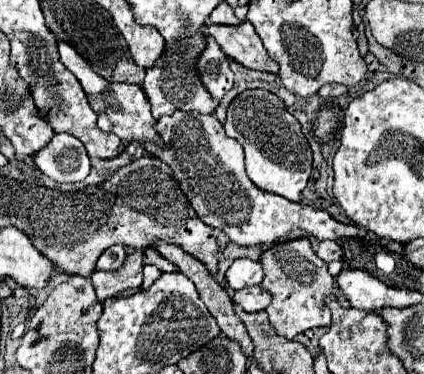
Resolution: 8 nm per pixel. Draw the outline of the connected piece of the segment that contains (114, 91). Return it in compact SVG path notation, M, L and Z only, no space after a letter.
M58 41L58 53L60 53L60 61L64 63L64 67L68 71L72 71L76 75L76 79L82 83L82 87L86 91L86 97L88 97L92 109L98 115L98 127L102 131L116 133L124 141L124 145L128 145L134 139L138 139L142 143L144 141L162 143L162 139L154 131L156 119L150 113L150 103L148 103L148 99L146 99L146 95L140 87L134 87L134 85L128 85L128 83L110 83L110 81L106 81L104 77L94 73L90 69L90 65L86 65L82 55L74 47L70 47L66 41Z

